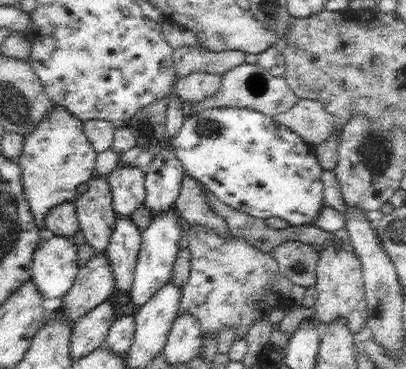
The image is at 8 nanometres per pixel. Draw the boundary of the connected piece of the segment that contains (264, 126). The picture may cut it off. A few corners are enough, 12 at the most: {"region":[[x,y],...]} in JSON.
{"region":[[211,107],[118,166],[172,147],[222,203],[288,225],[324,206],[315,147],[272,117]]}

